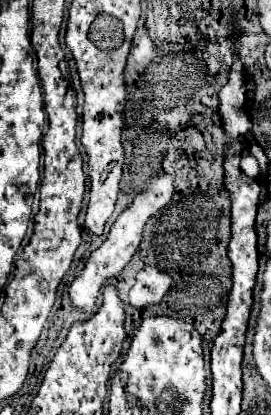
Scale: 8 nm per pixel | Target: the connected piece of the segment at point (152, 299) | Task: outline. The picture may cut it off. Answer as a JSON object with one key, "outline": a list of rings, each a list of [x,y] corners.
{"outline":[[[146,266],[136,274],[136,284],[128,292],[128,304],[132,308],[158,304],[170,286],[172,278],[166,272],[160,272],[156,266]]]}

